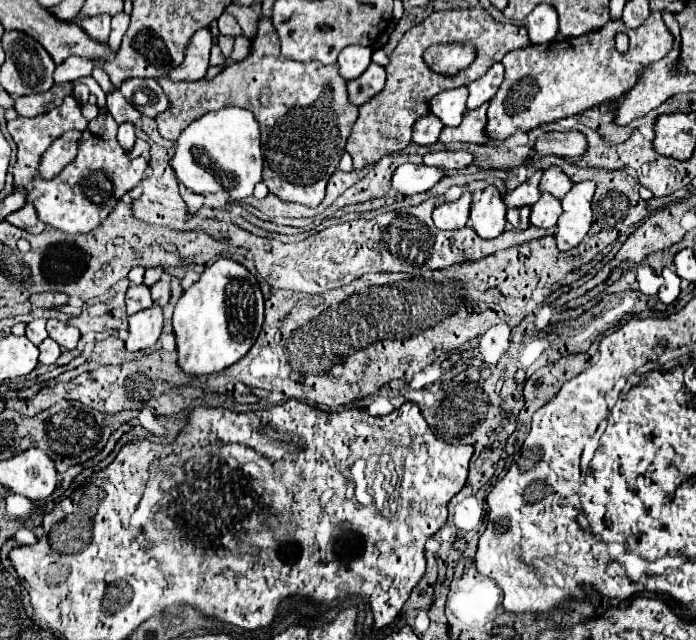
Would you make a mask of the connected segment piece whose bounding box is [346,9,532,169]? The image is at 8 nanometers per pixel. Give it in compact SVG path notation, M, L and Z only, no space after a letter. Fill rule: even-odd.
M456 9L456 11L438 11L428 15L422 23L412 27L398 43L398 47L388 55L390 65L386 67L386 85L384 89L374 95L364 107L360 107L358 121L352 127L352 133L346 143L346 151L354 159L354 169L364 167L366 163L378 161L382 155L388 155L392 151L404 149L412 139L412 125L418 117L428 113L428 103L434 95L454 89L460 85L468 85L482 77L488 67L496 61L502 61L502 57L510 51L530 47L528 43L528 29L518 27L512 23L496 23L488 13L474 15L470 9ZM448 43L472 43L476 47L474 61L464 69L458 71L456 77L444 77L440 73L434 73L424 63L424 51L432 45L448 45Z

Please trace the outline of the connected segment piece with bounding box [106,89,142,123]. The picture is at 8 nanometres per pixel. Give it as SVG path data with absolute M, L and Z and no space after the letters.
M114 89L112 93L108 93L106 107L112 113L112 117L116 119L116 123L124 123L124 121L138 123L142 119L142 113L136 107L132 107L118 89Z

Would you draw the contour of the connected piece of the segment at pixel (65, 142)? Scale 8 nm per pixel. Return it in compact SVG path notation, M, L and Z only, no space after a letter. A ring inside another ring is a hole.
M68 131L48 147L46 157L42 157L40 167L38 167L40 179L56 177L76 157L78 139L80 139L80 131Z

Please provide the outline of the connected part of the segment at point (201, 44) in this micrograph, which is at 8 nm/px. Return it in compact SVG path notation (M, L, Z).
M208 27L196 31L194 39L190 39L192 43L186 49L186 59L184 63L174 69L168 79L170 81L198 81L206 75L208 69L208 55L210 55L210 47L212 47L212 33Z

